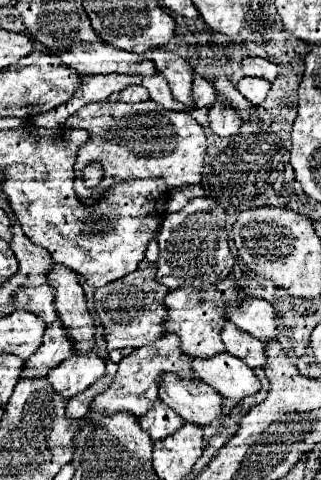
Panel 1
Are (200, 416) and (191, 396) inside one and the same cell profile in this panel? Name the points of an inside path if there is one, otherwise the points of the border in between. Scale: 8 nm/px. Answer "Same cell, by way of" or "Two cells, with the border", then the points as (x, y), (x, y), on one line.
Same cell, by way of (194, 406)

